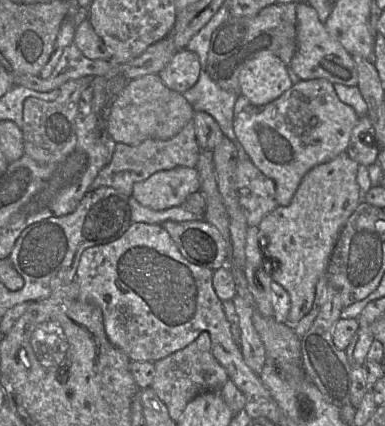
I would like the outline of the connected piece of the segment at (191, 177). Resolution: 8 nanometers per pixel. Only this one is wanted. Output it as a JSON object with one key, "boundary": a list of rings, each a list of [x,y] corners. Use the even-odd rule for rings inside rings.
{"boundary":[[[176,167],[134,184],[132,197],[141,205],[159,211],[181,206],[195,192],[200,192],[197,170]]]}

